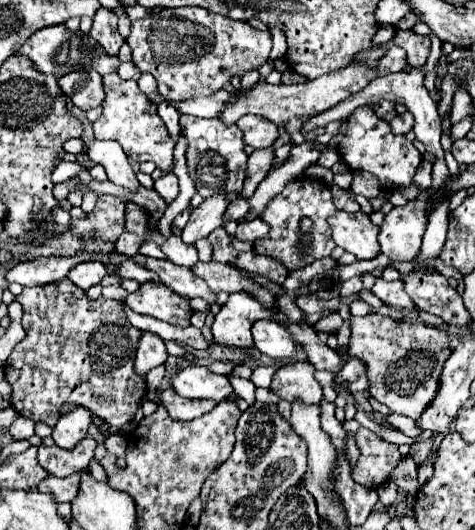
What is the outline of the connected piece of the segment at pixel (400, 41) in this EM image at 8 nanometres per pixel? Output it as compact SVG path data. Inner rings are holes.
M397 31L393 35L393 43L407 51L409 65L421 67L427 61L427 57L429 57L431 39L427 35L415 35L413 31Z

